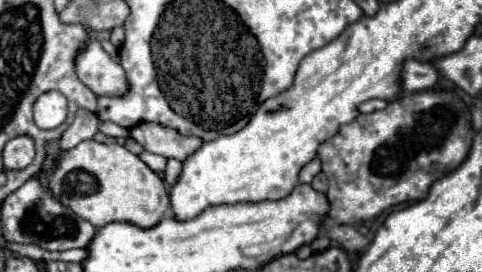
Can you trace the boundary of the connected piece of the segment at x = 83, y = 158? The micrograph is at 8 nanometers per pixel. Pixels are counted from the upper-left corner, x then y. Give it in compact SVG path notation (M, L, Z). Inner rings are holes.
M83 141L61 157L61 165L53 169L53 193L61 197L73 213L87 219L93 227L109 221L133 221L135 225L157 225L169 213L169 195L163 179L139 155L133 155L119 143Z

